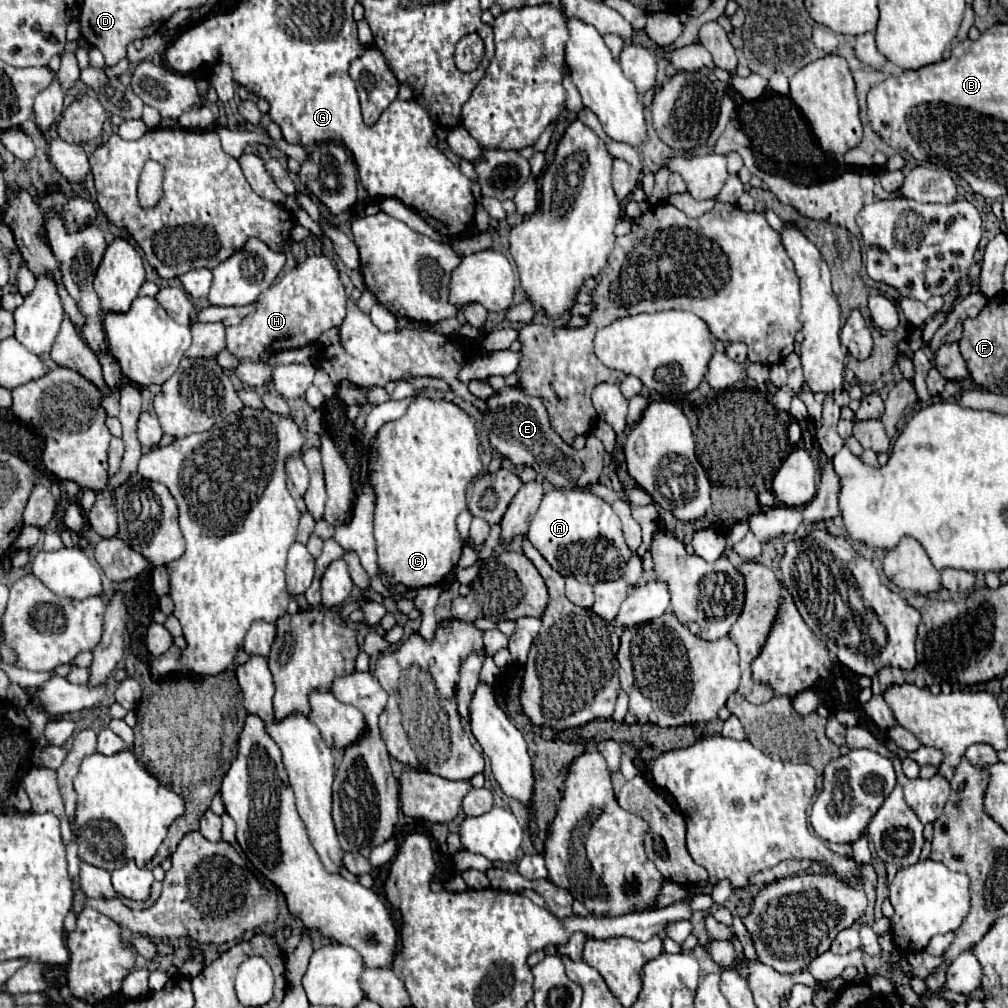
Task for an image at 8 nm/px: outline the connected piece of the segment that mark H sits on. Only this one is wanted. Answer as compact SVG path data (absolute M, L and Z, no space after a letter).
M311 255L303 263L295 265L287 273L281 275L277 283L273 283L269 289L265 289L257 301L255 301L255 311L249 313L239 325L227 327L227 349L231 351L233 357L239 359L239 365L235 367L237 377L255 389L265 389L273 381L273 369L277 367L269 359L281 351L291 351L299 347L307 347L311 343L317 343L323 331L329 331L333 327L341 327L345 319L345 287L339 279L339 271L335 269L333 261L327 255Z

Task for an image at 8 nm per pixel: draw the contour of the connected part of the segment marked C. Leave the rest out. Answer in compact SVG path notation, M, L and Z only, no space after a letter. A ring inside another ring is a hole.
M417 397L407 407L407 413L401 419L389 421L381 427L381 431L377 433L375 451L377 459L371 465L371 481L377 495L375 543L379 571L385 573L389 585L401 583L409 589L439 585L449 579L461 559L463 541L459 537L455 519L461 511L467 509L465 489L469 481L481 471L475 419L451 401Z

